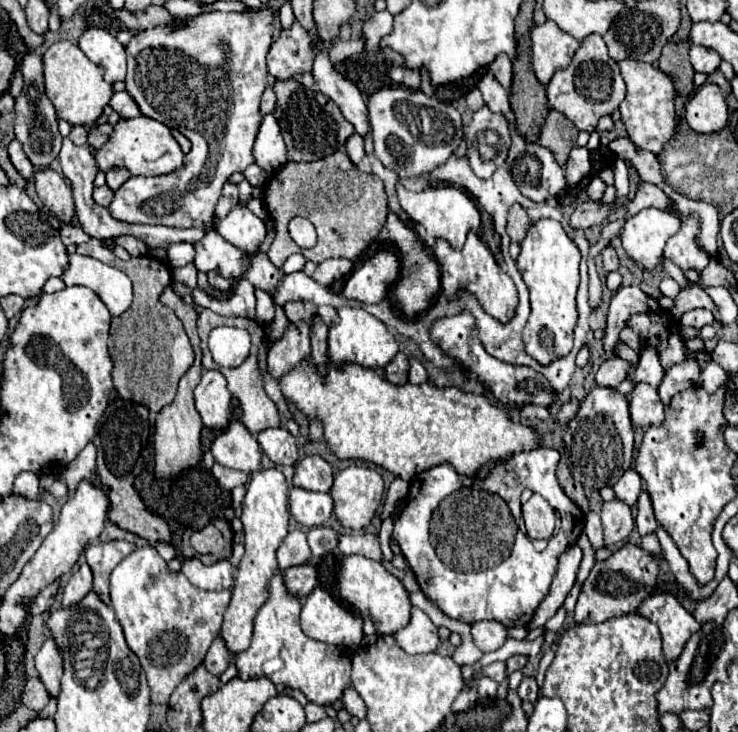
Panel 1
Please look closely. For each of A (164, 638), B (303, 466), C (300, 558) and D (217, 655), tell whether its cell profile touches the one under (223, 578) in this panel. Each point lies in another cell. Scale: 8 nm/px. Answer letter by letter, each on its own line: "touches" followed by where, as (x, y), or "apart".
A: touches (201, 588)
B: apart
C: apart
D: apart

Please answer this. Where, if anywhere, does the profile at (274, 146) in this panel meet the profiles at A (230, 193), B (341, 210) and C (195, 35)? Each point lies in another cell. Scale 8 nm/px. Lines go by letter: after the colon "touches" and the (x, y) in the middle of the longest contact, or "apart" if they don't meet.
A: apart
B: touches (278, 172)
C: touches (255, 138)

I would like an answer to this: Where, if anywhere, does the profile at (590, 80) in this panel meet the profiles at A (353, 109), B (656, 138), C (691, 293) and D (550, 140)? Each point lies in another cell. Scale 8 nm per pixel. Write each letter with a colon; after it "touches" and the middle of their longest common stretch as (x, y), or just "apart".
A: apart
B: touches (625, 84)
C: apart
D: touches (566, 118)

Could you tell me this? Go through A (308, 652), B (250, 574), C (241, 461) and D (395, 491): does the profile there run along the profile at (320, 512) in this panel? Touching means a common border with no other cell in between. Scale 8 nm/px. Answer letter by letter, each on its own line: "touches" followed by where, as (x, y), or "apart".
A: apart
B: touches (287, 503)
C: apart
D: apart

